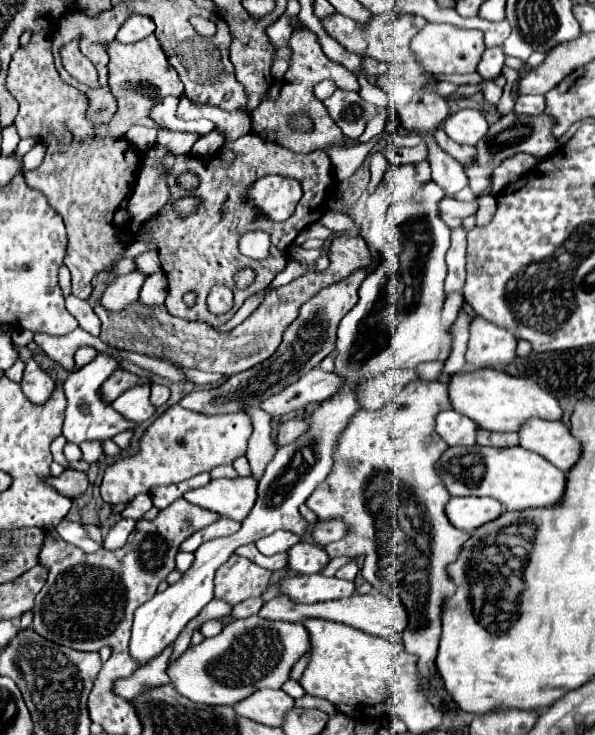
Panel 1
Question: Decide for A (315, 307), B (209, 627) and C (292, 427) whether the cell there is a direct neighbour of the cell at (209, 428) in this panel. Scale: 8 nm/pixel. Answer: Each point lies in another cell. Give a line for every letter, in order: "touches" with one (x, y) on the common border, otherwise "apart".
A: touches (209, 414)
B: apart
C: apart

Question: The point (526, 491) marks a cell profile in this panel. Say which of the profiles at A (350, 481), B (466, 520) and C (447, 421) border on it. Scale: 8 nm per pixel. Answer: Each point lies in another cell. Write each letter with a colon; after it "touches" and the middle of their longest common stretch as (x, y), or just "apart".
A: touches (439, 473)
B: touches (481, 496)
C: touches (463, 445)

